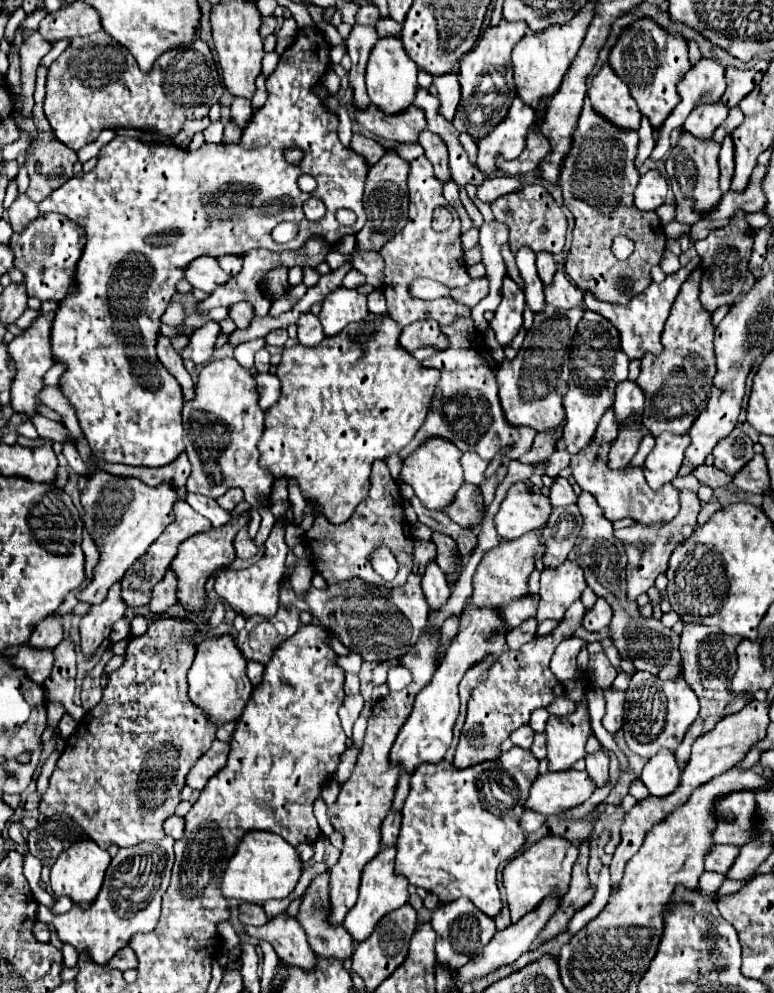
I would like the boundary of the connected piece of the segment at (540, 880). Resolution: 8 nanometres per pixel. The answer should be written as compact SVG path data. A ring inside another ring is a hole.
M546 835L540 841L532 843L524 853L514 857L502 873L502 883L508 897L508 907L512 921L516 923L522 915L530 913L546 895L554 891L566 891L572 875L572 865L578 857L578 847L560 835Z

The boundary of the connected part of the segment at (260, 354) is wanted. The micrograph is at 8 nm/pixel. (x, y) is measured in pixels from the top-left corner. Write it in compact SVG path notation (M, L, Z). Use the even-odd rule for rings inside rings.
M266 348L261 349L256 353L254 365L258 370L258 372L265 373L269 371L271 367L270 358L271 358L271 355Z

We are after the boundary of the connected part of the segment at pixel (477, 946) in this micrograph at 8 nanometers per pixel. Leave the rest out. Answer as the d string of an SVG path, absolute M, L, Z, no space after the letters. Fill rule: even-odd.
M460 897L454 903L446 903L446 905L436 907L430 923L432 923L432 929L436 931L436 957L438 957L438 963L442 963L450 969L458 969L464 963L468 963L470 959L474 959L474 955L480 955L482 949L486 947L486 943L490 943L490 939L496 933L494 919L484 915L466 897ZM476 921L478 921L478 931L476 931Z

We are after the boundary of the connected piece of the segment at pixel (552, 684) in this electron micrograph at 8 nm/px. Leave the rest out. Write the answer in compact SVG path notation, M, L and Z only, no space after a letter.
M578 599L578 603L572 603L566 611L564 619L558 623L556 629L552 629L548 635L540 639L532 639L524 647L516 651L504 651L498 661L490 667L488 679L480 683L468 701L468 717L460 735L460 743L456 747L454 755L454 767L466 769L472 765L478 765L482 761L494 761L500 757L500 743L510 737L510 733L530 721L530 713L538 707L546 707L556 697L556 687L560 685L552 671L548 669L550 657L556 649L556 645L568 637L580 627L582 613L586 607Z

